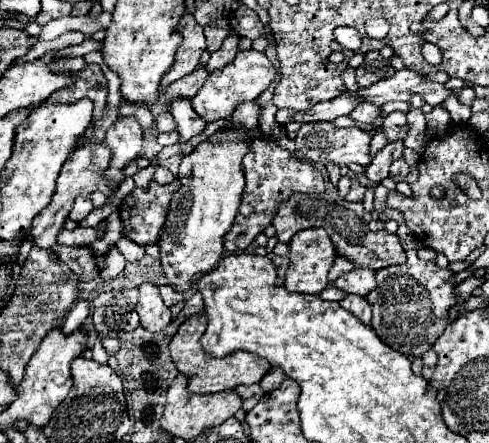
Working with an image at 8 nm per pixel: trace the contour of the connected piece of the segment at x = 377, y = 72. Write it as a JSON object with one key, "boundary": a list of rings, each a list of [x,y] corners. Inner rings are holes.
{"boundary":[[[367,52],[363,64],[357,68],[357,84],[361,88],[369,88],[379,80],[391,78],[395,74],[395,68],[389,60],[385,60],[379,52]]]}

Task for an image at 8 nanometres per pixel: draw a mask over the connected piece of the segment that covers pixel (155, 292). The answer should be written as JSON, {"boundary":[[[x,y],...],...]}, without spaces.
{"boundary":[[[141,284],[139,286],[139,302],[135,306],[141,326],[149,332],[159,332],[171,322],[171,312],[163,304],[159,288],[155,284]]]}

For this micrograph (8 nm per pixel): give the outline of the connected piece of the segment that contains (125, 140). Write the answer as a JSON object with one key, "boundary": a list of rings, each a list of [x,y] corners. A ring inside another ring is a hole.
{"boundary":[[[125,116],[121,120],[115,120],[115,124],[107,130],[103,144],[113,152],[111,170],[107,170],[107,178],[121,182],[123,180],[121,168],[127,162],[137,158],[141,144],[143,144],[143,130],[141,130],[137,118]]]}

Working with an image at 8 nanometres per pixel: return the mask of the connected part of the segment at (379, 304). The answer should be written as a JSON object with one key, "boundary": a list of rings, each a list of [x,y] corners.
{"boundary":[[[415,250],[407,252],[407,262],[389,266],[375,274],[377,288],[367,296],[373,308],[371,328],[393,350],[407,358],[417,358],[427,352],[449,324],[449,312],[457,304],[465,304],[455,296],[455,274],[449,268],[439,268],[435,262],[423,262]]]}

